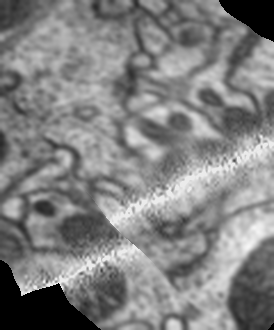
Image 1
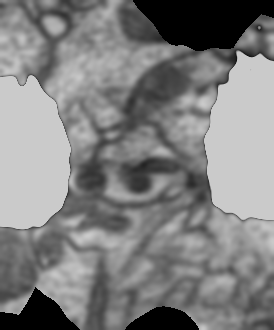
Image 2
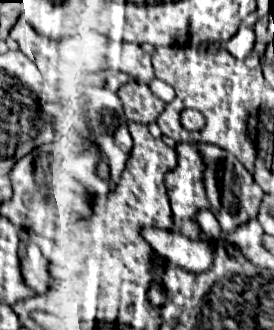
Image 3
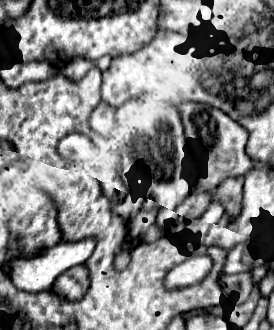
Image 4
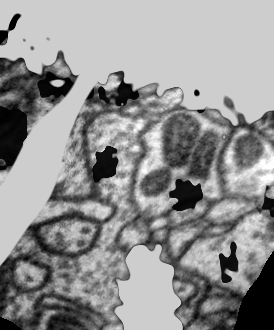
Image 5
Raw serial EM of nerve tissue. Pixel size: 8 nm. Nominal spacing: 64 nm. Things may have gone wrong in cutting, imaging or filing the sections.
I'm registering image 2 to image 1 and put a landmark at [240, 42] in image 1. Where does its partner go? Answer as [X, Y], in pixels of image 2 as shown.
[105, 301]

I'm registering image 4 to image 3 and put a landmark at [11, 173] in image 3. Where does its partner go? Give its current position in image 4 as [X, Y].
[244, 134]

